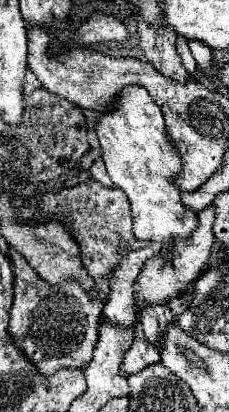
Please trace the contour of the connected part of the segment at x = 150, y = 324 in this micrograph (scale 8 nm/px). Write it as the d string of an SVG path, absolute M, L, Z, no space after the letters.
M148 305L140 311L140 323L144 329L144 335L148 343L158 347L158 337L166 331L166 317L164 317L164 307L162 305Z

